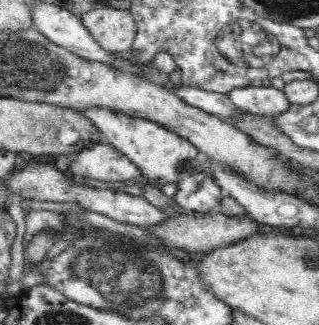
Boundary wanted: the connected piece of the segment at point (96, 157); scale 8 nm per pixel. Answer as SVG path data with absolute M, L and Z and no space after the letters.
M106 141L74 154L70 160L67 173L72 179L77 175L94 180L135 182L142 176L140 168L135 166L132 160Z

